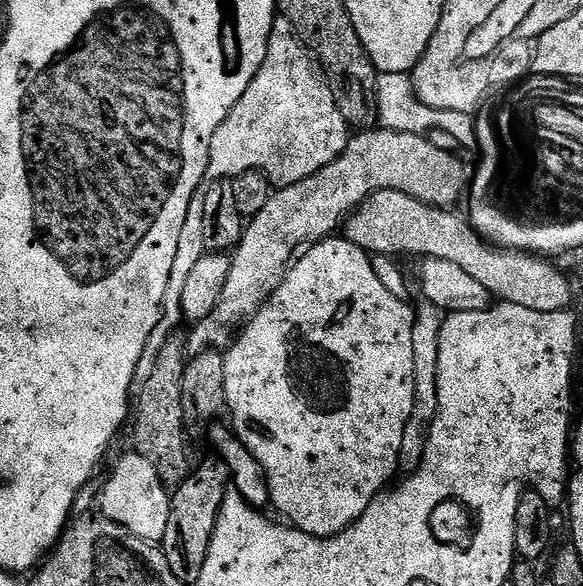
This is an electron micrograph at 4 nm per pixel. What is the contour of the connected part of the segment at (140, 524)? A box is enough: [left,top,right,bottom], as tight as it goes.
[99,451,170,543]

